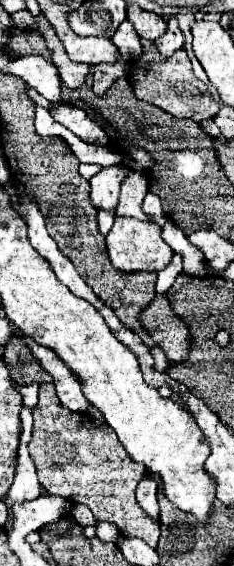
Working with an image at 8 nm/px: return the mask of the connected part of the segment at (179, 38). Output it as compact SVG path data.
M170 17L170 19L168 19L168 31L166 31L162 37L158 37L158 39L154 41L154 45L156 45L156 49L160 51L162 57L170 57L174 51L178 51L178 49L184 45L184 35L182 35L182 31L178 29L176 17Z

